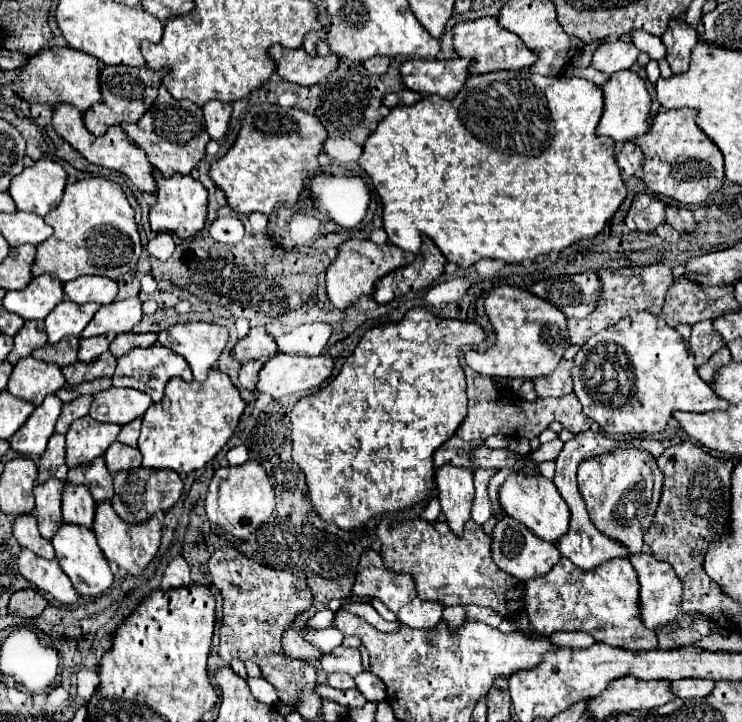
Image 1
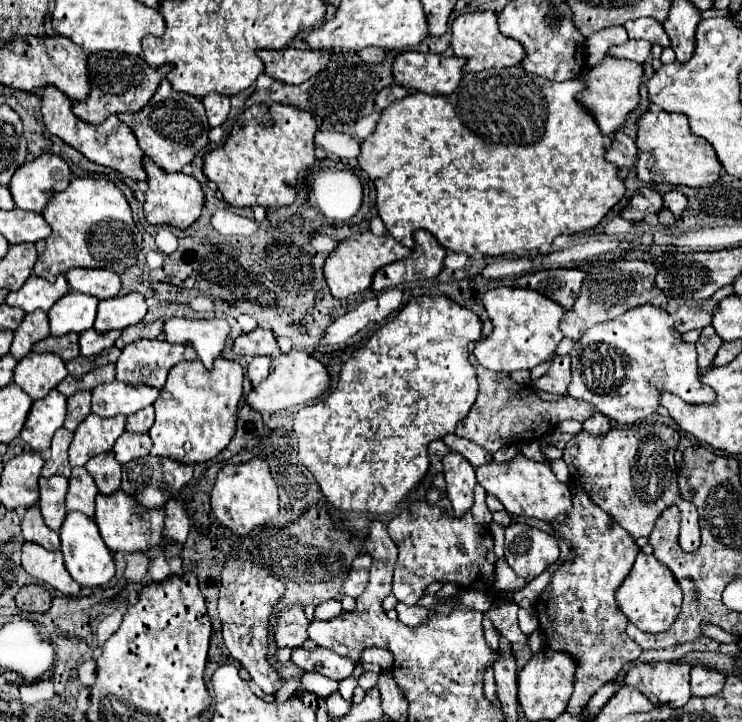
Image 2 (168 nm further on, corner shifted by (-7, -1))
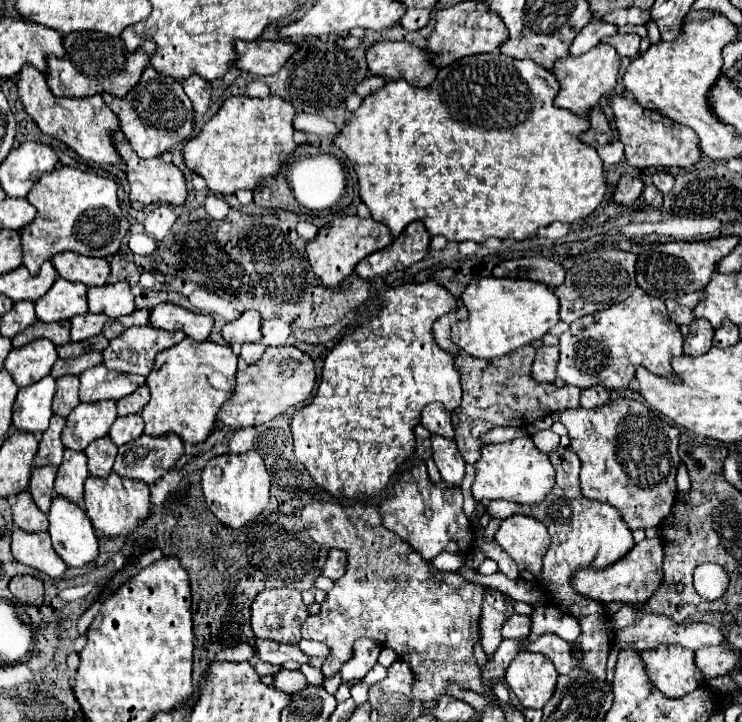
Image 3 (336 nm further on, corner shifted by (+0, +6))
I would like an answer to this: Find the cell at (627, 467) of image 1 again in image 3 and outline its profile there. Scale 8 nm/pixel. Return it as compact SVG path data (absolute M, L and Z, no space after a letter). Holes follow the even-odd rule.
M618 398L608 400L604 406L596 408L566 408L560 412L560 422L568 428L570 448L578 452L582 470L580 470L580 486L586 498L594 498L598 502L608 502L620 510L622 518L630 526L630 530L648 530L658 526L670 510L674 502L674 478L680 466L678 444L680 444L680 430L662 420L654 410L648 406L632 400L632 398Z

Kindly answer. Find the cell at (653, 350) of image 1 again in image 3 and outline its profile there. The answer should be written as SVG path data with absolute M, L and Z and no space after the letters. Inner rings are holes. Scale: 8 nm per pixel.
M632 294L624 302L610 306L588 316L578 318L560 336L560 360L558 376L572 386L590 388L602 384L606 388L628 388L634 380L636 366L646 366L658 376L672 376L670 358L682 354L682 334L680 328L670 320L666 304L660 298L648 294Z

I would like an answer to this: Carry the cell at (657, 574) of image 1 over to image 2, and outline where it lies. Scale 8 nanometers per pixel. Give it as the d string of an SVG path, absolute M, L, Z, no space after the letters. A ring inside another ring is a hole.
M641 551L635 559L629 579L623 581L623 585L619 587L615 597L617 597L621 611L633 625L641 627L641 631L647 631L647 633L661 633L661 631L667 631L671 627L671 623L677 619L677 615L681 611L683 591L681 591L677 579L673 577L673 573L669 571L669 567L659 563L659 559L655 559L655 555L645 555Z

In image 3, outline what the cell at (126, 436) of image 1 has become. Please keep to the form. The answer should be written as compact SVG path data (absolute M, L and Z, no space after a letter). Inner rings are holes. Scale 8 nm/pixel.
M142 384L132 396L124 396L118 400L118 414L138 414L148 404L148 386Z

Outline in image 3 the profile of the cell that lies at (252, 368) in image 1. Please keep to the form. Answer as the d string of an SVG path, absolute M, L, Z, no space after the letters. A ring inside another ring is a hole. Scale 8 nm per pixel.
M252 342L252 344L242 344L242 350L240 350L240 358L246 362L246 364L254 364L262 358L264 354L264 346L260 342Z

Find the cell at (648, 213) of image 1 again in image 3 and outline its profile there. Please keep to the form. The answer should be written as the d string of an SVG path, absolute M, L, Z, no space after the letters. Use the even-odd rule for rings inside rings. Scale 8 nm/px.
M624 174L624 176L620 176L618 186L616 186L612 198L618 204L632 204L642 194L642 188L644 188L644 184L642 184L640 178Z

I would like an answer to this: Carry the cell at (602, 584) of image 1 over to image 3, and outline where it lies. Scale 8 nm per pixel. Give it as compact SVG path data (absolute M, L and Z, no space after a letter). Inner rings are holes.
M558 446L550 454L550 460L556 468L556 484L542 502L514 504L508 500L492 500L486 504L486 512L488 512L490 520L504 520L510 514L526 514L526 516L540 520L548 528L548 532L552 536L552 544L544 556L544 568L542 568L542 590L546 596L546 604L554 604L556 608L562 608L564 612L570 612L572 616L578 616L578 620L582 624L582 636L576 642L566 642L566 640L560 640L558 636L546 632L536 642L526 644L522 650L524 652L540 652L540 654L548 656L554 662L558 674L566 674L578 666L578 668L586 668L588 672L594 672L594 676L598 676L598 678L606 678L606 658L608 658L608 652L610 652L614 640L610 640L610 636L606 636L604 606L598 604L598 600L586 600L584 596L578 596L578 592L574 592L574 588L570 588L570 574L584 566L606 568L610 564L614 564L614 560L620 560L634 546L632 532L614 506L590 500L582 494L580 482L578 482L580 458L572 448ZM574 644L578 644L584 652L582 662L574 660L574 656L570 656L570 648Z

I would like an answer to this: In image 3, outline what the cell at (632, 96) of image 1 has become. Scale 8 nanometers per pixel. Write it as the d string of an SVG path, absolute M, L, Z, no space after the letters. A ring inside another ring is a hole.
M598 44L592 50L588 50L586 54L580 54L580 56L568 54L566 58L556 60L552 74L560 82L560 92L554 98L554 106L566 108L566 110L586 118L590 108L594 108L600 102L600 98L616 86L618 66L620 66L620 56L618 56L618 52L614 52L614 48L610 44Z

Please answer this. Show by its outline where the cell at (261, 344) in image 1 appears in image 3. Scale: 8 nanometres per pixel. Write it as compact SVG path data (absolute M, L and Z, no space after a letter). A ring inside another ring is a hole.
M246 310L240 318L228 322L222 328L222 338L228 344L244 344L244 342L258 342L260 334L260 312Z

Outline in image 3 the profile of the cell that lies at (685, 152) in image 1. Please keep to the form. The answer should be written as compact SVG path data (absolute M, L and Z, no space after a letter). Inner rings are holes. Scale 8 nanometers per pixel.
M628 94L612 96L610 106L614 112L618 136L620 136L620 142L624 144L624 154L630 166L664 168L664 166L692 166L700 162L702 154L698 152L698 136L694 136L694 130L674 124L672 120L666 120L658 112L648 112L646 108L638 106L636 100Z

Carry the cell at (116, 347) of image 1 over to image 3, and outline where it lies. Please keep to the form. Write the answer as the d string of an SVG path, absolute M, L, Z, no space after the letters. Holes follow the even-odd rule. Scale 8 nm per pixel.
M142 308L142 310L136 310L134 314L128 314L124 318L120 318L120 322L130 328L130 326L148 326L148 316L150 316L150 310Z

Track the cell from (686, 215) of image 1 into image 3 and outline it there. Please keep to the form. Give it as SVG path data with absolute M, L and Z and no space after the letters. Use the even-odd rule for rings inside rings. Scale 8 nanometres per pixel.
M658 170L654 176L652 176L652 182L654 182L654 186L660 190L660 192L670 192L670 188L674 186L674 178L672 178L672 174L668 174L666 170Z

